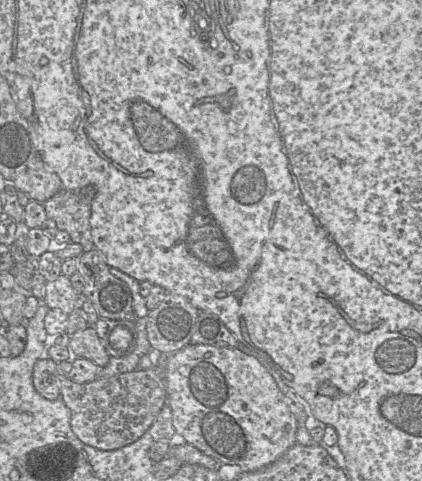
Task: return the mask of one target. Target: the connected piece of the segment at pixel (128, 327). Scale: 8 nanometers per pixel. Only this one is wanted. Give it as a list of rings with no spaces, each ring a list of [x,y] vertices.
[[[98,319],[93,326],[110,357],[123,357],[135,348],[135,321]]]

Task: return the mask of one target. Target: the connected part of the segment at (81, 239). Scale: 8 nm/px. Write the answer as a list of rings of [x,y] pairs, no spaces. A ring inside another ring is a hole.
[[[93,185],[75,190],[62,188],[43,203],[47,218],[55,221],[59,230],[67,232],[71,242],[80,244],[84,252],[94,249],[90,217],[95,194]]]

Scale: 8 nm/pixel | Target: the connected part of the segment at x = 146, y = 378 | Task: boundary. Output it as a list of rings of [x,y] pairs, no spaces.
[[[155,368],[134,370],[88,383],[75,383],[58,371],[60,398],[70,411],[70,426],[84,444],[114,451],[137,441],[152,426],[166,404],[163,375]]]

